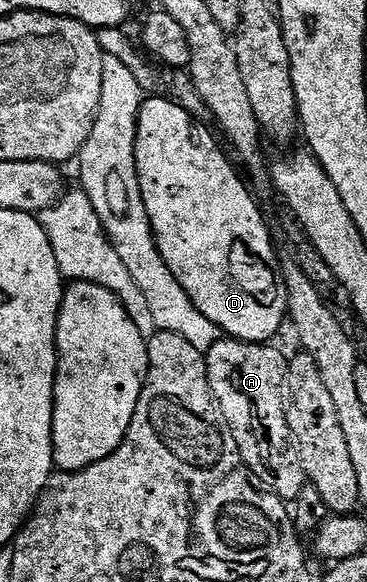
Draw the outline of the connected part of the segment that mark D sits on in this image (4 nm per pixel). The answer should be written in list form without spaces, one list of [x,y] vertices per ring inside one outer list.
[[[157,96],[154,100],[146,99],[142,103],[135,134],[135,166],[139,178],[139,190],[159,254],[163,258],[163,262],[167,262],[167,270],[171,270],[175,282],[179,282],[179,286],[183,286],[183,290],[187,290],[187,298],[191,298],[191,302],[199,310],[199,314],[211,318],[211,322],[215,322],[215,326],[221,329],[226,337],[245,340],[249,344],[263,344],[272,341],[274,339],[272,336],[280,330],[281,323],[283,325],[286,323],[289,295],[285,289],[285,278],[279,264],[277,268],[277,252],[273,249],[273,240],[269,237],[265,216],[261,213],[260,206],[253,201],[254,193],[251,191],[250,185],[242,177],[242,181],[237,177],[238,169],[235,167],[234,161],[227,155],[226,149],[219,143],[218,137],[216,135],[213,137],[205,129],[206,125],[194,120],[193,116],[187,114],[187,110],[183,110],[176,100],[162,96]]]

